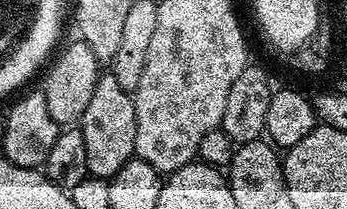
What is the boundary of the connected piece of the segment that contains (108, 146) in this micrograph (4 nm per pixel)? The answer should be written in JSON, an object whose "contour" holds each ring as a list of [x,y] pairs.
{"contour":[[[113,73],[99,74],[96,89],[92,89],[92,98],[88,100],[88,109],[84,109],[80,120],[80,130],[84,137],[84,150],[88,156],[88,169],[95,179],[109,180],[130,159],[135,158],[136,145],[136,109],[131,92],[116,85]]]}

